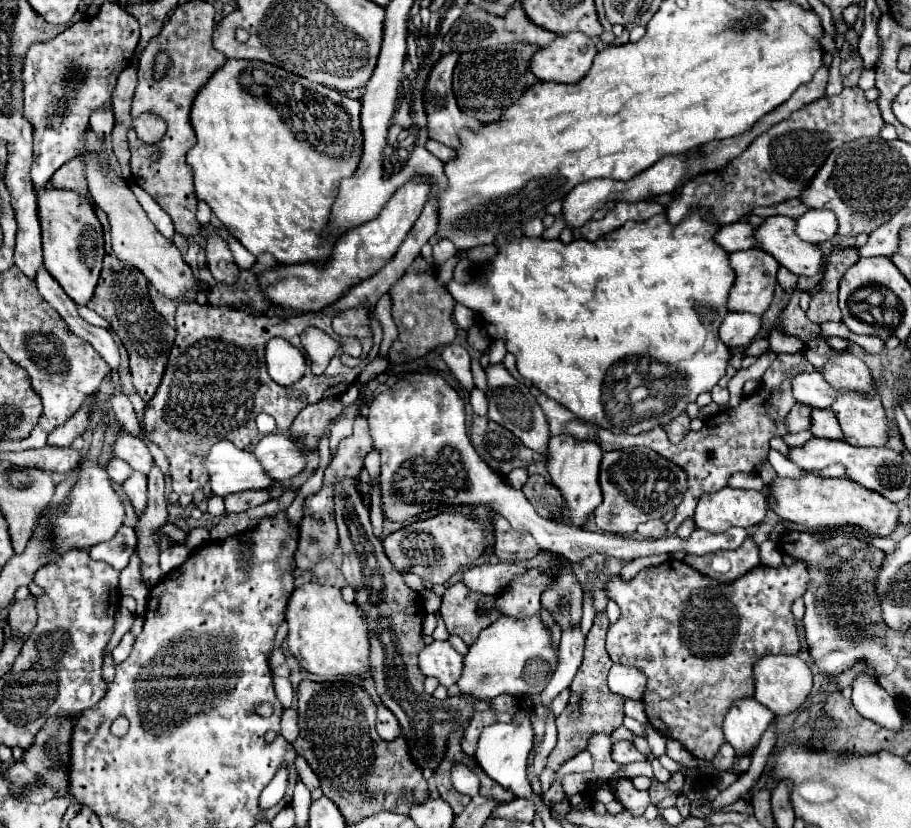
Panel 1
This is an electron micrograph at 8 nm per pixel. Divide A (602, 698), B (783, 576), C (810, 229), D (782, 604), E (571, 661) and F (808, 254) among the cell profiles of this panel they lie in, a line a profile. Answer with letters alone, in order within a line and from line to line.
A
B D
C
E
F

